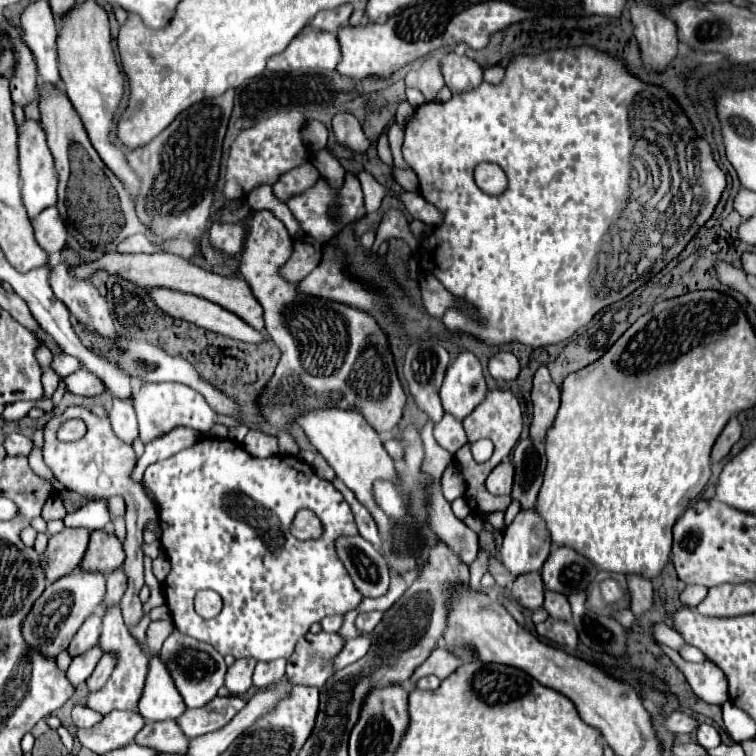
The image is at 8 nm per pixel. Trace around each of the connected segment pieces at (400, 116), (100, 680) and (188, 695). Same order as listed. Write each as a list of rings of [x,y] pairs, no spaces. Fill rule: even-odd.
[[[402,102],[398,106],[398,112],[396,112],[396,124],[404,128],[410,120],[414,120],[414,108],[408,102]]]
[[[104,654],[96,666],[96,670],[92,672],[92,676],[86,680],[88,690],[98,690],[106,684],[106,680],[110,678],[112,670],[116,668],[116,656],[114,654]]]
[[[176,630],[164,640],[164,646],[160,650],[160,658],[164,660],[172,680],[176,684],[176,690],[180,692],[180,696],[184,698],[184,704],[188,708],[202,708],[204,704],[208,704],[216,696],[218,688],[224,684],[222,680],[228,670],[224,664],[224,658],[210,644],[204,644],[200,640],[184,636]]]

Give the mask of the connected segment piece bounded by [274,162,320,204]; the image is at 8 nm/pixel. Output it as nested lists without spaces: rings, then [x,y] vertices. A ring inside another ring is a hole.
[[[305,163],[300,168],[294,168],[294,172],[284,174],[280,182],[274,184],[274,194],[280,202],[288,202],[296,194],[302,194],[320,178],[320,172],[314,168],[312,163]]]

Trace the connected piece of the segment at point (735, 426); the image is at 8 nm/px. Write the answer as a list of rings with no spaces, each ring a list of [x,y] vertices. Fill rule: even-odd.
[[[730,418],[730,422],[724,426],[724,430],[720,432],[720,436],[712,448],[712,460],[714,462],[722,460],[730,452],[730,448],[740,440],[740,436],[742,436],[742,426],[740,426],[738,418]]]

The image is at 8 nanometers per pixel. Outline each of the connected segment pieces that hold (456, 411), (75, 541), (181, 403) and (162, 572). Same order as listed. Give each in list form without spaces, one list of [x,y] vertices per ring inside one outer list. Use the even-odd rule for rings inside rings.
[[[464,350],[460,352],[446,370],[440,398],[446,412],[462,420],[468,416],[486,396],[486,382],[480,360]]]
[[[64,528],[62,532],[50,536],[44,560],[48,564],[48,582],[66,576],[80,566],[90,540],[88,528]]]
[[[142,384],[132,396],[132,406],[138,414],[138,426],[140,426],[140,438],[142,442],[148,442],[176,426],[188,426],[194,428],[198,432],[208,432],[214,426],[214,418],[216,412],[212,412],[212,408],[208,408],[208,404],[204,404],[204,398],[182,384]]]
[[[160,555],[154,560],[154,576],[158,580],[164,580],[170,572],[170,562],[165,555]]]

